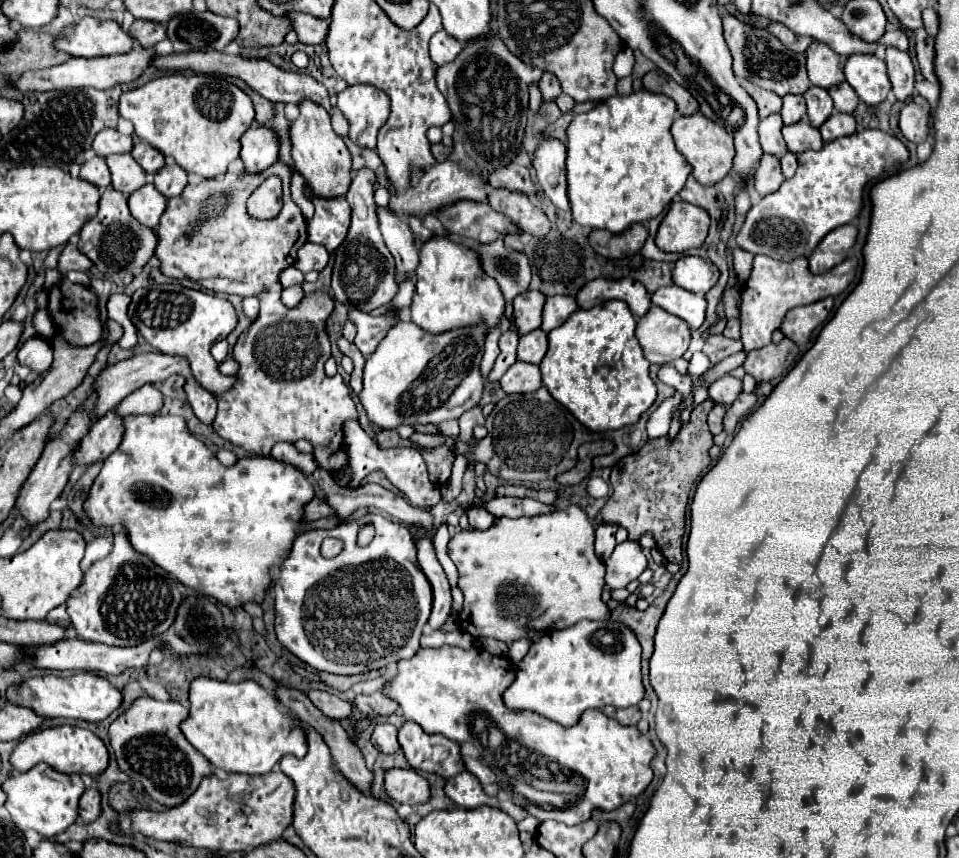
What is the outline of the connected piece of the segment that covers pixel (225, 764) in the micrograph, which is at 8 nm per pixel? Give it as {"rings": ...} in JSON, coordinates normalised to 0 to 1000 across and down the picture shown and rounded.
{"rings":[[[202,790],[198,797],[198,832],[188,851],[194,862],[223,893],[236,900],[277,902],[296,879],[319,881],[319,862],[313,841],[304,830],[290,825],[290,816],[265,793],[250,797],[221,790]]]}

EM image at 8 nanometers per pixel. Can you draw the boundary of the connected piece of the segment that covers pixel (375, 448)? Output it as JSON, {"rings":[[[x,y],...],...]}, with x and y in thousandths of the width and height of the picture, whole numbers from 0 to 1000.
{"rings":[[[363,490],[359,492],[359,510],[363,517],[363,536],[365,536],[365,548],[367,548],[367,562],[363,564],[363,569],[371,569],[375,564],[377,557],[382,557],[388,548],[400,548],[403,557],[432,587],[438,592],[450,592],[459,585],[461,576],[459,571],[446,559],[446,548],[442,541],[442,534],[438,531],[438,527],[430,520],[425,522],[407,522],[407,524],[398,524],[373,494],[373,490]]]}

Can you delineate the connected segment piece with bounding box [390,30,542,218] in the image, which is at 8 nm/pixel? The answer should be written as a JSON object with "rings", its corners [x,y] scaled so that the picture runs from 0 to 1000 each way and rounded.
{"rings":[[[515,35],[509,40],[509,44],[501,44],[501,49],[488,49],[475,70],[459,77],[455,86],[457,105],[463,110],[471,131],[471,142],[475,147],[471,156],[471,179],[465,189],[446,196],[438,212],[428,217],[421,226],[409,228],[407,245],[442,254],[450,245],[467,240],[475,233],[507,235],[507,205],[513,198],[530,193],[530,189],[534,189],[534,184],[544,172],[551,128],[551,100],[561,96],[563,89],[565,82],[546,75],[536,63],[532,63]]]}

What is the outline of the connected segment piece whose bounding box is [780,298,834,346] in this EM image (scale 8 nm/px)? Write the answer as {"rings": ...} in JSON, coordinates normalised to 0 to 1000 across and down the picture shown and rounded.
{"rings":[[[859,347],[843,357],[826,359],[820,366],[813,385],[826,399],[830,399],[832,403],[838,403],[845,396],[847,387],[863,373],[868,357],[870,357],[870,347]]]}

